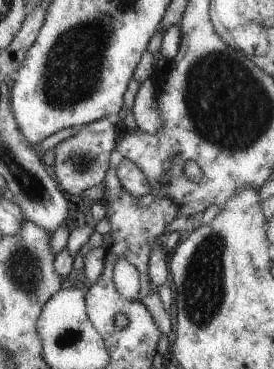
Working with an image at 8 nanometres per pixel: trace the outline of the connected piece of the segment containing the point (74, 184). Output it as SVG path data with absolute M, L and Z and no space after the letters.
M103 118L84 125L75 135L64 139L54 147L54 177L58 186L70 197L100 191L105 183L106 172L116 154L116 124L110 118Z

